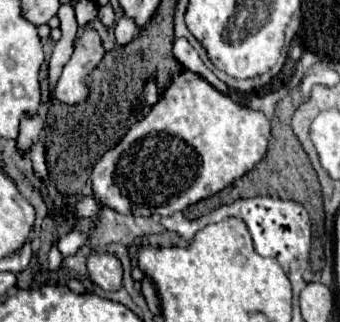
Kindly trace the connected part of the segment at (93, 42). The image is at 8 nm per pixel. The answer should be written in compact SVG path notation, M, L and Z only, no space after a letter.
M87 27L81 39L77 39L75 43L73 57L63 67L63 73L55 87L55 97L67 105L81 103L87 97L85 77L99 65L103 55L105 51L101 47L99 35Z

